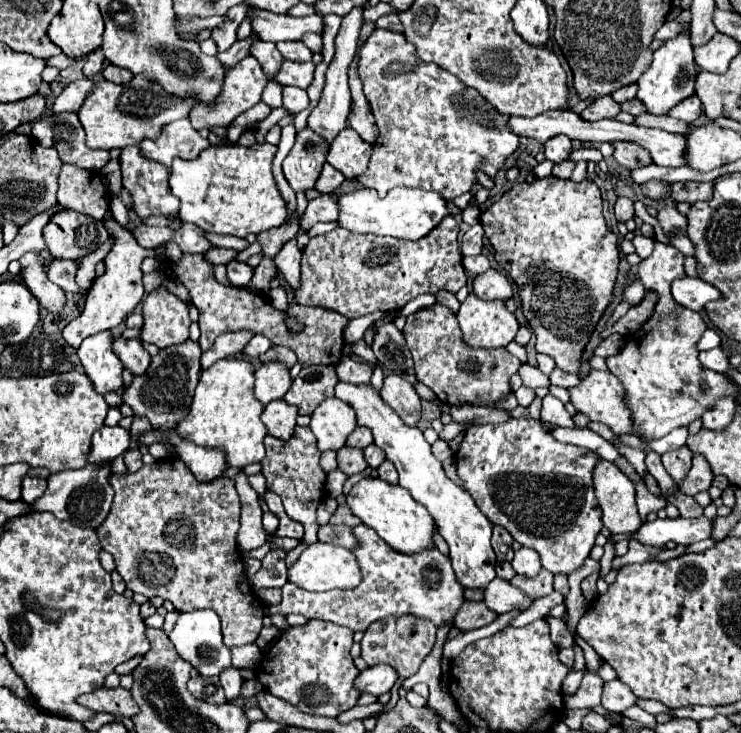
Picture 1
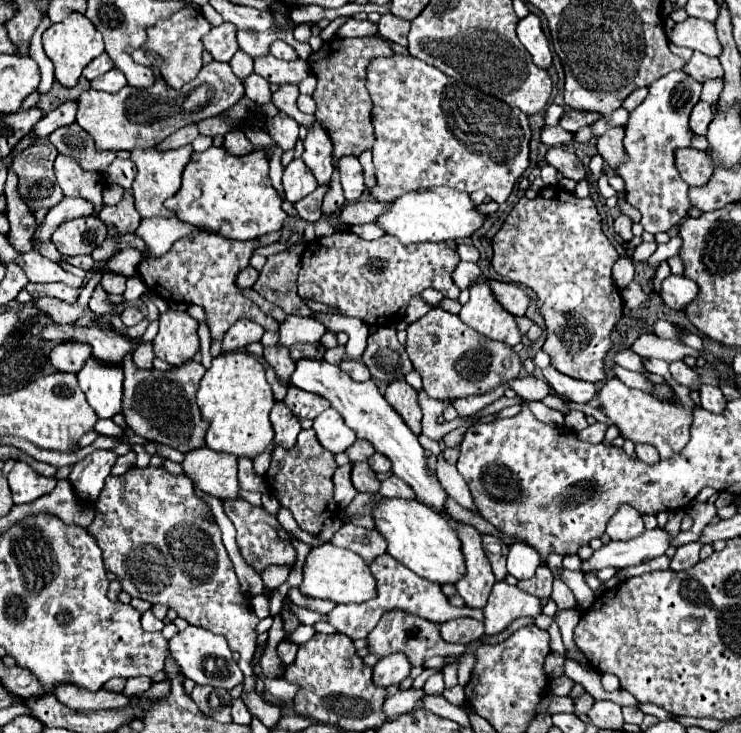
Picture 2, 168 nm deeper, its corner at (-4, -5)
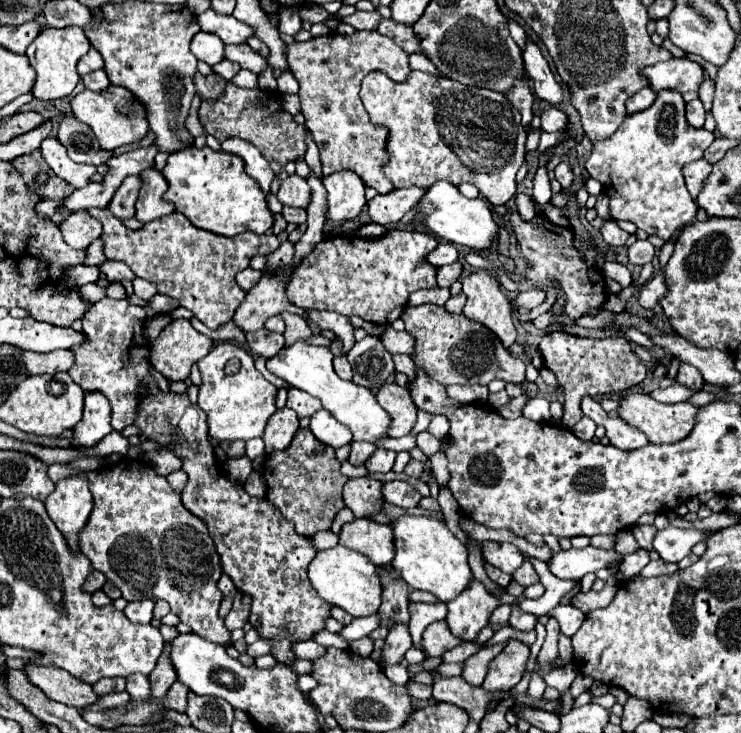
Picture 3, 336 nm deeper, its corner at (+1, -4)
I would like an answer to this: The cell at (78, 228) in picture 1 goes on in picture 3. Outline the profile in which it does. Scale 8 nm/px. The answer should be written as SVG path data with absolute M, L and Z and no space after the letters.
M74 212L60 224L60 232L68 246L76 250L86 250L92 240L102 234L100 222L92 218L88 212Z

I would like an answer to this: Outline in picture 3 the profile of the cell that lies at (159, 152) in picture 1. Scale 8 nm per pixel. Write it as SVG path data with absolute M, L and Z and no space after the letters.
M154 168L140 172L140 176L142 176L142 188L140 188L140 198L136 202L136 216L134 218L138 222L146 224L150 220L172 214L174 204L162 200L162 194L168 188L164 176Z

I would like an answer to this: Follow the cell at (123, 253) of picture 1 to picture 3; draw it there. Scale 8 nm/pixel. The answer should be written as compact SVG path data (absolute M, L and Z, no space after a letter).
M60 350L60 352L46 352L46 354L38 354L38 352L22 352L22 364L26 366L26 374L56 374L56 372L66 372L72 362L74 356L68 350Z

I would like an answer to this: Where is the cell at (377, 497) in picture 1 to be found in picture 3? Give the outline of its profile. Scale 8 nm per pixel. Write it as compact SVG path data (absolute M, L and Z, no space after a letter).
M402 516L392 522L396 538L396 558L392 566L402 574L412 590L424 590L436 596L438 602L448 604L472 580L472 570L468 566L466 546L448 530L444 522L426 516Z

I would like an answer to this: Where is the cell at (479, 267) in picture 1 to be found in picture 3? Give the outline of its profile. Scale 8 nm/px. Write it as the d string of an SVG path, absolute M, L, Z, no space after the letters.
M456 262L456 264L448 264L448 266L440 266L438 272L436 272L436 282L440 288L450 288L454 280L458 280L462 272L462 264Z

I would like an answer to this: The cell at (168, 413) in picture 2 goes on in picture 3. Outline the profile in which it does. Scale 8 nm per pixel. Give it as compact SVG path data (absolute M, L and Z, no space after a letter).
M160 392L160 396L146 396L140 402L138 418L134 424L140 428L144 438L150 438L158 444L164 444L166 448L172 448L172 452L184 462L182 470L188 474L188 482L182 490L184 508L190 510L194 516L198 516L208 526L208 534L212 536L212 540L216 544L216 552L220 556L222 572L232 578L234 586L240 592L244 592L252 598L250 618L248 618L252 628L256 628L260 638L274 640L270 654L280 664L292 666L296 660L296 654L292 652L292 644L302 642L302 640L312 640L316 632L324 630L324 620L330 618L332 606L328 602L320 600L320 596L316 594L316 590L312 588L312 584L308 580L308 564L312 562L312 556L316 556L318 550L312 546L310 538L296 534L292 524L288 524L288 520L284 520L284 516L280 516L280 510L272 508L272 504L268 504L266 498L254 498L242 486L236 486L230 482L226 470L222 470L218 466L218 460L214 456L214 448L206 438L208 430L204 426L204 420L202 420L202 432L190 432L190 434L178 432L178 424L188 408L192 408L192 402L188 400L186 394Z

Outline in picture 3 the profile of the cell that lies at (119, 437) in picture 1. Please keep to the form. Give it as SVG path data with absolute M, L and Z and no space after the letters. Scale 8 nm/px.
M84 476L64 478L56 482L54 492L46 498L46 510L52 522L68 540L72 552L78 552L78 534L92 512L92 494Z

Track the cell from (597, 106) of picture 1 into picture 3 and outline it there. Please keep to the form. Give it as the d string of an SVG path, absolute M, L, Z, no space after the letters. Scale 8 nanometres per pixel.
M546 108L546 110L542 110L540 112L540 120L542 120L540 128L544 132L560 132L568 124L568 116L564 112L560 112L558 108Z

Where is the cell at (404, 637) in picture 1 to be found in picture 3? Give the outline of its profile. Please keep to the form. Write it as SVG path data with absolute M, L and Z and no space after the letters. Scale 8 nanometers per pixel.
M388 568L386 572L382 572L380 576L382 580L382 606L378 610L380 618L382 618L382 626L390 628L396 622L408 622L410 614L408 614L408 594L410 588L408 584L404 584L404 580L400 580L400 574L394 568Z

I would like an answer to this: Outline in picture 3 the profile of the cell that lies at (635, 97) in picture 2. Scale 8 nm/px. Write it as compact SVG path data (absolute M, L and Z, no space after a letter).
M642 88L638 90L632 98L628 98L626 102L626 108L628 108L628 114L636 114L636 112L642 112L644 108L650 108L652 100L656 100L656 92L650 90L650 88Z

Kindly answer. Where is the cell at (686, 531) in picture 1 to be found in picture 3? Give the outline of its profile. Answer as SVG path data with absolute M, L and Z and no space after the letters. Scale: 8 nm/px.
M570 548L554 554L548 560L548 570L560 580L580 580L588 572L596 572L614 562L620 554L616 550L600 550L600 548Z

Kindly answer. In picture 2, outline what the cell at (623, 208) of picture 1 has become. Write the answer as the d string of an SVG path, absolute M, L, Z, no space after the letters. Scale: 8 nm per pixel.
M619 215L619 217L615 219L615 223L613 223L615 233L617 233L617 235L621 235L625 241L631 241L631 237L633 237L631 227L633 227L633 221L631 221L629 217L625 217L625 215Z

